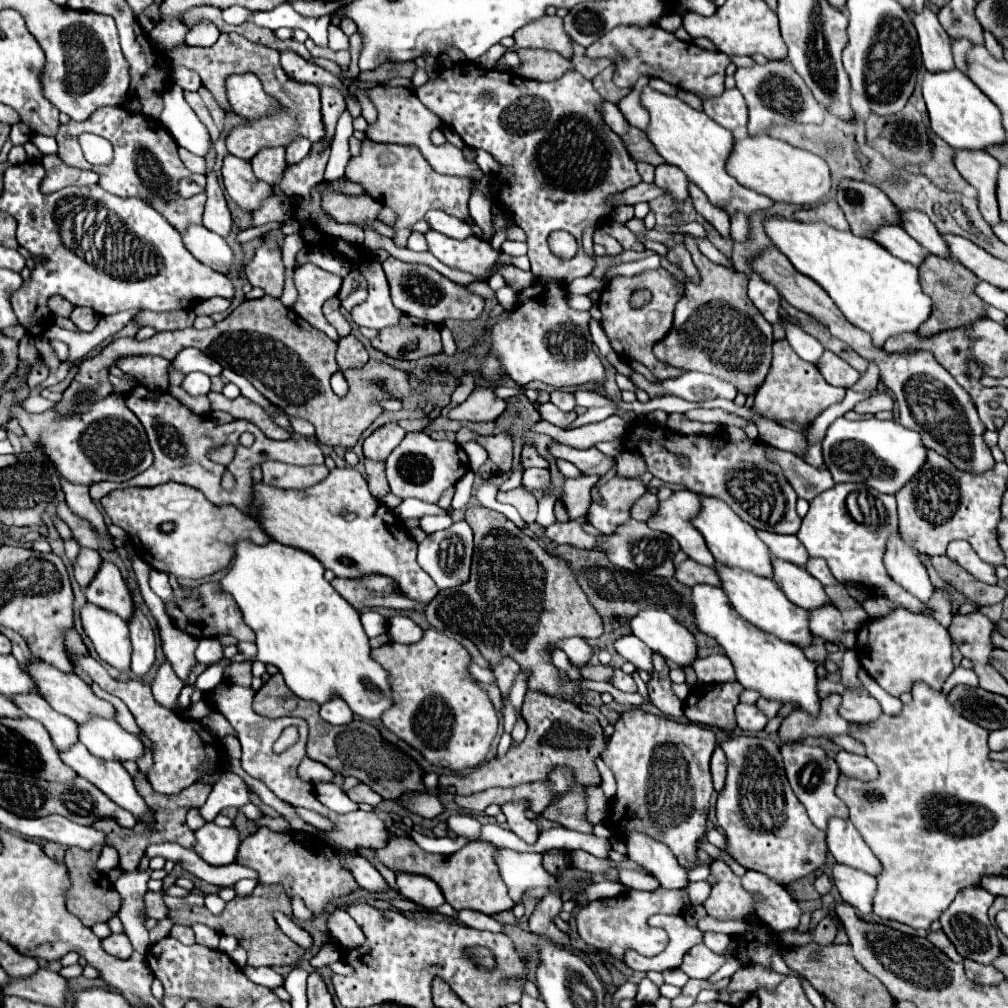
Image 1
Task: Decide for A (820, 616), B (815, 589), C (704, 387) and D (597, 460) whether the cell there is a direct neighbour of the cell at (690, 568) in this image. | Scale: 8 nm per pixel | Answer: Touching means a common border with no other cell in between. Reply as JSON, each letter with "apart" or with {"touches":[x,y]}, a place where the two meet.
{"A":"apart","B":"apart","C":"apart","D":"apart"}

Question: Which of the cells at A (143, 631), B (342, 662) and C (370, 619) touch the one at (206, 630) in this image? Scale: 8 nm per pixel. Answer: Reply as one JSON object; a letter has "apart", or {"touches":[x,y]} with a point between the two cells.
{"A":"apart","B":{"touches":[239,610]},"C":"apart"}

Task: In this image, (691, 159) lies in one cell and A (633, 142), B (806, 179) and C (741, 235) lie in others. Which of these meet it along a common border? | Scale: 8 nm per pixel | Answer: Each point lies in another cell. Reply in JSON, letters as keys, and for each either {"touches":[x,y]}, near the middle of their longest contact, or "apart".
{"A":{"touches":[654,146]},"B":{"touches":[739,181]},"C":{"touches":[742,213]}}

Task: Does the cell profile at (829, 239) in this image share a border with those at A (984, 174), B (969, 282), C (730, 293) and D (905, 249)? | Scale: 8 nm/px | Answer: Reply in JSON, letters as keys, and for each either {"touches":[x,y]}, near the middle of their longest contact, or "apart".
{"A":"apart","B":{"touches":[928,295]},"C":"apart","D":{"touches":[894,254]}}

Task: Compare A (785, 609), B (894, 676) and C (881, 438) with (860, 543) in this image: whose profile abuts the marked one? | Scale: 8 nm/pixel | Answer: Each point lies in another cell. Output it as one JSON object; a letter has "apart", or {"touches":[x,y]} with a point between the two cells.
{"A":"apart","B":{"touches":[909,610]},"C":{"touches":[867,486]}}

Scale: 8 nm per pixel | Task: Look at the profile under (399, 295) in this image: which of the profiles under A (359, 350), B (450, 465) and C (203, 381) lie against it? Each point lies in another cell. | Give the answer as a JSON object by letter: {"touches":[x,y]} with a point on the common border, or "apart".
{"A":"apart","B":"apart","C":"apart"}

